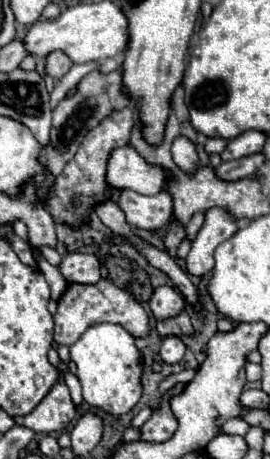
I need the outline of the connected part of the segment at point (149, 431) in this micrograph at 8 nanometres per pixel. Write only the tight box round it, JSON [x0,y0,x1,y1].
[142,384,184,442]

